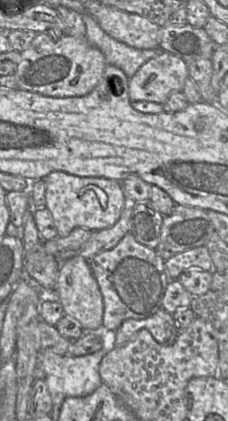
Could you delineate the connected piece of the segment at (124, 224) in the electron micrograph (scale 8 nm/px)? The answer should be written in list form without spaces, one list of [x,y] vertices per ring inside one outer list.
[[[125,195],[125,203],[118,221],[109,228],[93,231],[90,239],[78,250],[76,256],[89,260],[107,250],[114,248],[129,233],[130,220],[136,202]]]

